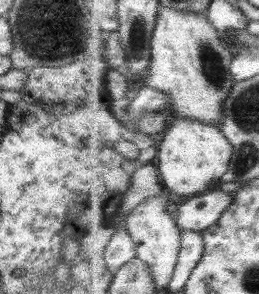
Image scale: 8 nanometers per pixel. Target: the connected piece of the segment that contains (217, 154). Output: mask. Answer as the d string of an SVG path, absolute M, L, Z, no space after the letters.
M185 118L177 120L171 128L168 129L161 147L161 155L159 155L159 163L157 167L163 177L164 183L169 185L169 189L173 193L179 195L197 195L197 193L205 193L215 185L215 181L221 181L226 175L234 160L234 146L231 143L230 137L219 125L214 126L205 122L194 120L193 118Z

